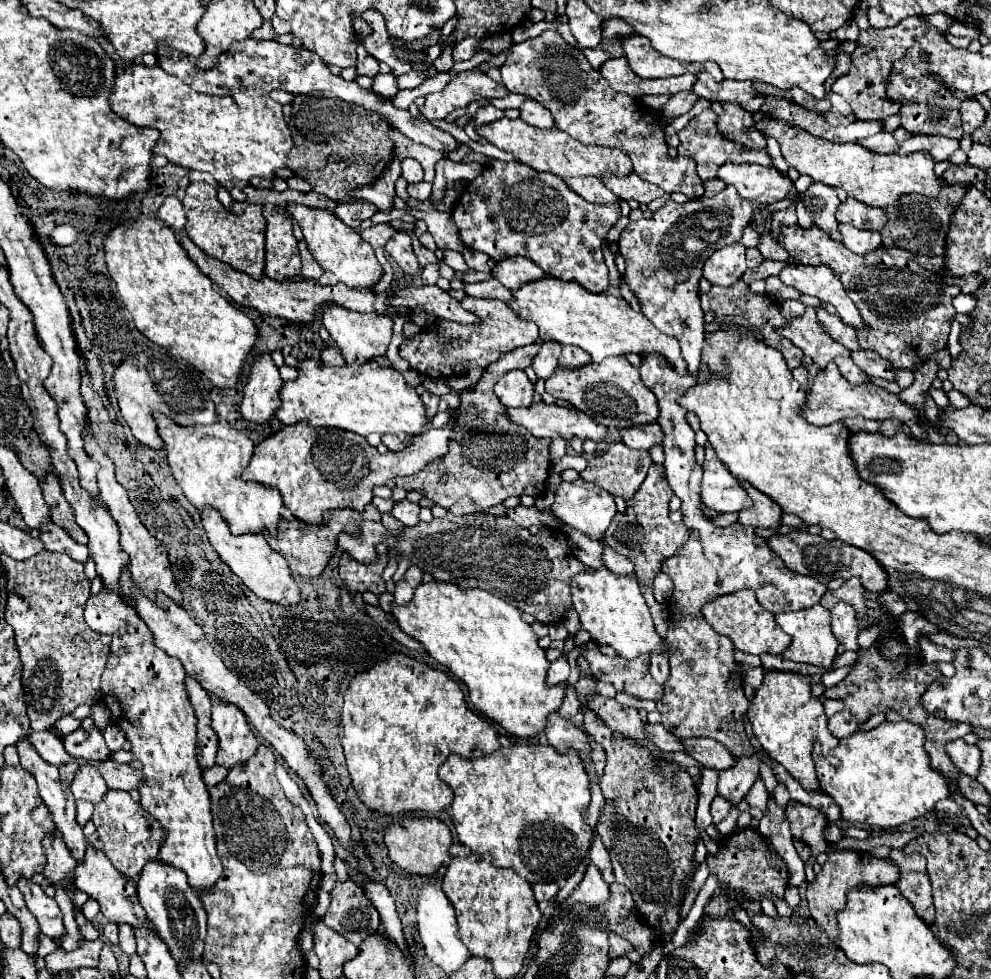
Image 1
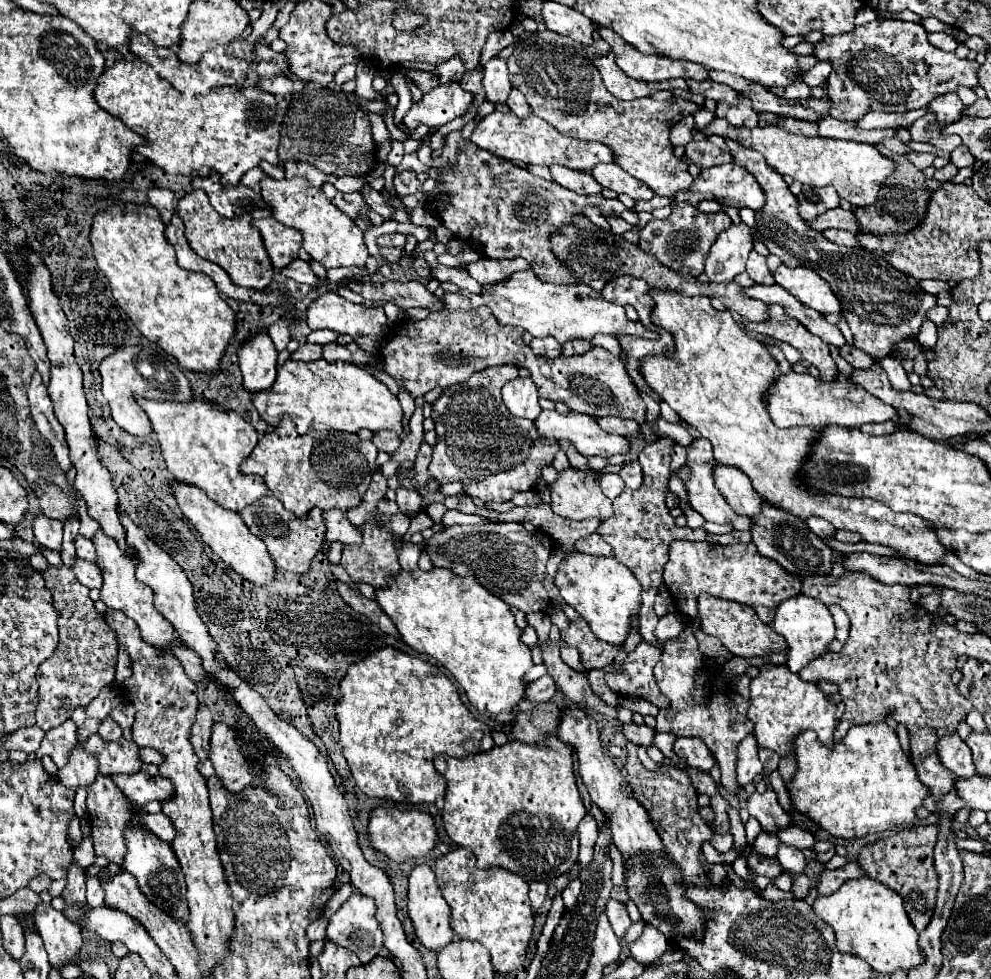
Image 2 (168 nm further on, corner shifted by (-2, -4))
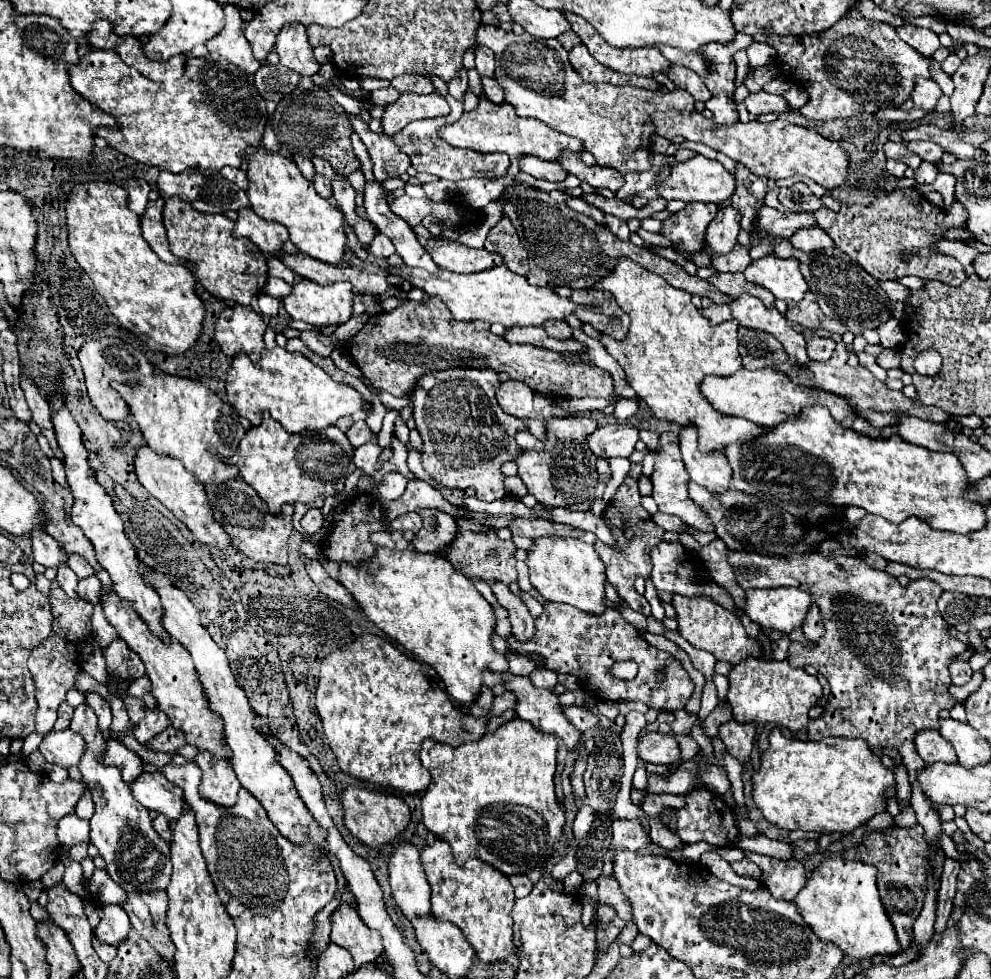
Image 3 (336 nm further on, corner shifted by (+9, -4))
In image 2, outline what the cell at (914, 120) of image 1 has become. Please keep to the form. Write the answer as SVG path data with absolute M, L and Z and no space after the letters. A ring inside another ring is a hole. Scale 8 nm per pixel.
M926 113L922 119L918 119L910 127L912 141L924 141L924 143L930 143L930 145L938 147L944 153L952 153L962 143L960 137L946 137L946 135L940 133L940 129L936 125L938 125L936 117L932 113Z

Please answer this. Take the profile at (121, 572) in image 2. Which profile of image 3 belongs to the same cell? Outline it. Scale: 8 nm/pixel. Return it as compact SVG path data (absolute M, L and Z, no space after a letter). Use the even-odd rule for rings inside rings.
M103 589L101 607L105 611L107 621L117 629L117 635L145 663L147 677L153 683L151 695L157 699L157 705L161 707L161 711L171 719L171 725L185 731L189 745L195 745L197 749L205 749L205 751L213 753L213 757L217 757L217 759L231 759L229 749L225 747L225 741L223 741L221 717L209 713L209 705L207 705L203 687L201 687L201 683L197 679L197 673L195 673L195 667L193 667L189 651L185 651L185 647L173 637L171 637L169 643L165 643L165 641L161 641L161 637L153 635L149 625L145 621L141 621L141 617L129 605L129 601L125 601L119 595L115 595L115 591Z

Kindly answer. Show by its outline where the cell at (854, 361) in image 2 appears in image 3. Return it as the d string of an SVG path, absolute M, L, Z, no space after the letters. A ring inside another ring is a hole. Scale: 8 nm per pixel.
M811 331L803 333L807 339L807 351L813 361L829 361L835 351L835 341L829 337L815 337Z

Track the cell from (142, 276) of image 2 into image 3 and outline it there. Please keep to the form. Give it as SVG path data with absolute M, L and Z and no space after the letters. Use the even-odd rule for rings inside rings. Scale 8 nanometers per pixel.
M79 183L67 203L69 247L91 277L111 313L153 351L183 355L203 329L205 305L195 293L197 279L183 265L167 265L143 239L141 217L127 207L127 191L113 183Z

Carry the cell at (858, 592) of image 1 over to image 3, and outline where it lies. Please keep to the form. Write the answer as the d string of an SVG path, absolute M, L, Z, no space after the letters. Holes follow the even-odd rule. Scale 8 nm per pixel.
M731 551L729 553L729 563L735 569L737 583L743 589L755 589L755 587L797 587L803 591L809 591L813 601L821 607L823 613L823 623L825 623L825 635L817 643L815 649L793 649L789 661L797 663L795 667L803 665L813 665L821 675L827 677L831 693L827 697L825 705L825 715L817 721L809 723L809 739L819 739L819 737L861 737L869 743L869 747L879 747L879 745L889 745L899 751L903 757L903 765L907 767L909 773L909 783L913 789L911 797L911 807L917 813L917 821L925 829L925 841L929 843L929 851L925 857L927 863L927 883L929 889L925 893L923 909L921 915L917 917L913 925L913 945L923 951L929 943L929 939L935 933L935 911L937 911L937 879L935 879L935 867L933 859L937 851L941 851L939 837L943 833L941 829L941 817L939 811L933 807L933 803L925 797L917 775L925 767L925 761L917 755L915 751L915 735L919 729L939 729L939 711L943 709L953 709L955 699L949 693L949 663L955 655L965 653L969 647L951 637L947 631L947 623L941 617L937 609L937 599L943 593L937 583L929 579L917 579L911 581L907 587L901 587L899 581L891 575L885 575L879 569L869 567L863 559L853 557L853 555L841 555L841 557L823 557L819 553L791 553L791 555L757 555L751 551Z

